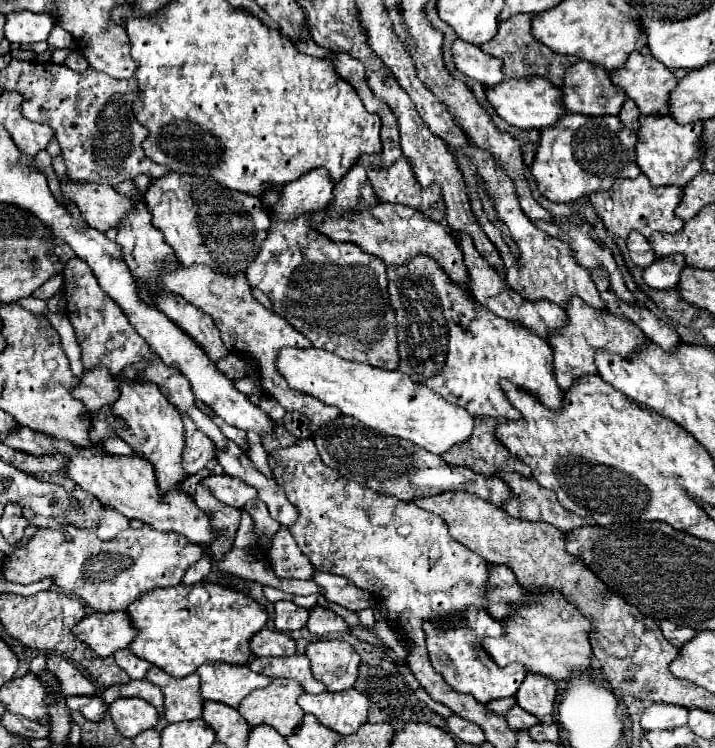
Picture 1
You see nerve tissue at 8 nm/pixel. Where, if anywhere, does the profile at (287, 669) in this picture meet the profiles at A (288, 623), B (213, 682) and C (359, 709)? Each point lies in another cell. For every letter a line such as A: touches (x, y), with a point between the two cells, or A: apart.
A: apart
B: touches (259, 673)
C: touches (315, 693)

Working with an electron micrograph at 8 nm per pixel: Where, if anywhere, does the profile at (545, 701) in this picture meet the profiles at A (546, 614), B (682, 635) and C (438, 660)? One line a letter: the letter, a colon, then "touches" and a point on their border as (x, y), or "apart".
A: touches (544, 675)
B: apart
C: touches (521, 684)

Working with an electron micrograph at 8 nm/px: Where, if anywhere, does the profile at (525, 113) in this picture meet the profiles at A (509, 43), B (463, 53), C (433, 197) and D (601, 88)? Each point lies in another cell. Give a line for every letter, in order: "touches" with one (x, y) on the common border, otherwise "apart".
A: touches (536, 76)
B: touches (495, 84)
C: apart
D: touches (562, 99)

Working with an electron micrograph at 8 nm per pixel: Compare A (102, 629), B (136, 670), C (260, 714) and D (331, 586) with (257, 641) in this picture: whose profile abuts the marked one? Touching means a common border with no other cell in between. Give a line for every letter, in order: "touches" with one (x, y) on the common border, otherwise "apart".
A: apart
B: apart
C: apart
D: apart

